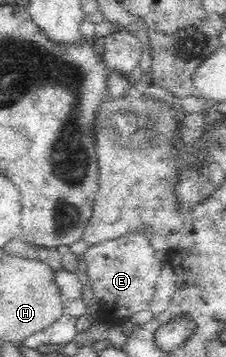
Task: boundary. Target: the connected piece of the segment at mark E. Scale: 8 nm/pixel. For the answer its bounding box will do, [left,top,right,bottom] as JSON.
[82,233,164,324]

